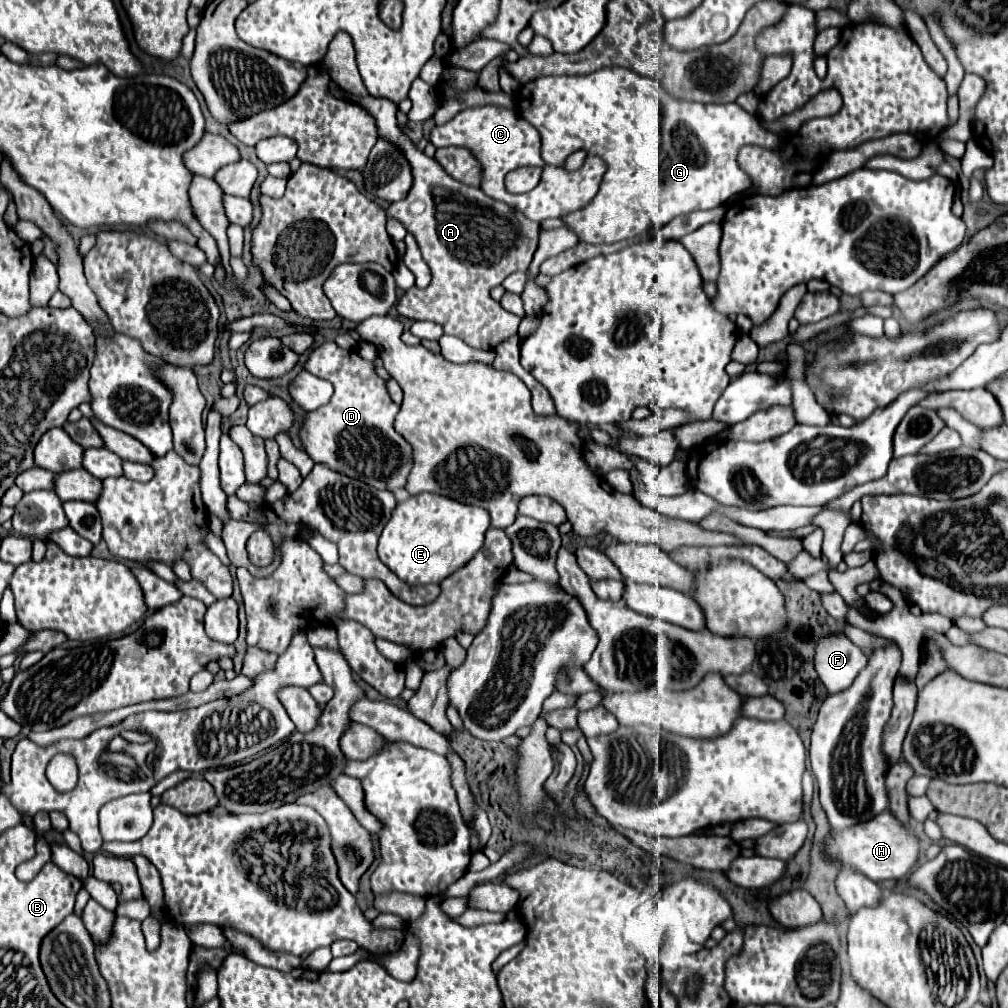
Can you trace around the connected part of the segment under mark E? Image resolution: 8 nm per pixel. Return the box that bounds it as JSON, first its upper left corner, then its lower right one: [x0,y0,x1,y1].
[377,492,489,584]

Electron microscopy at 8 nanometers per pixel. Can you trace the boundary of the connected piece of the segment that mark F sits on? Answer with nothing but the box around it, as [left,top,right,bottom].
[815,632,867,694]

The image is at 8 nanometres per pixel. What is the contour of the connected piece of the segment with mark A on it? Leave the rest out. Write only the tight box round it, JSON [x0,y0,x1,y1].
[331,90,565,350]

